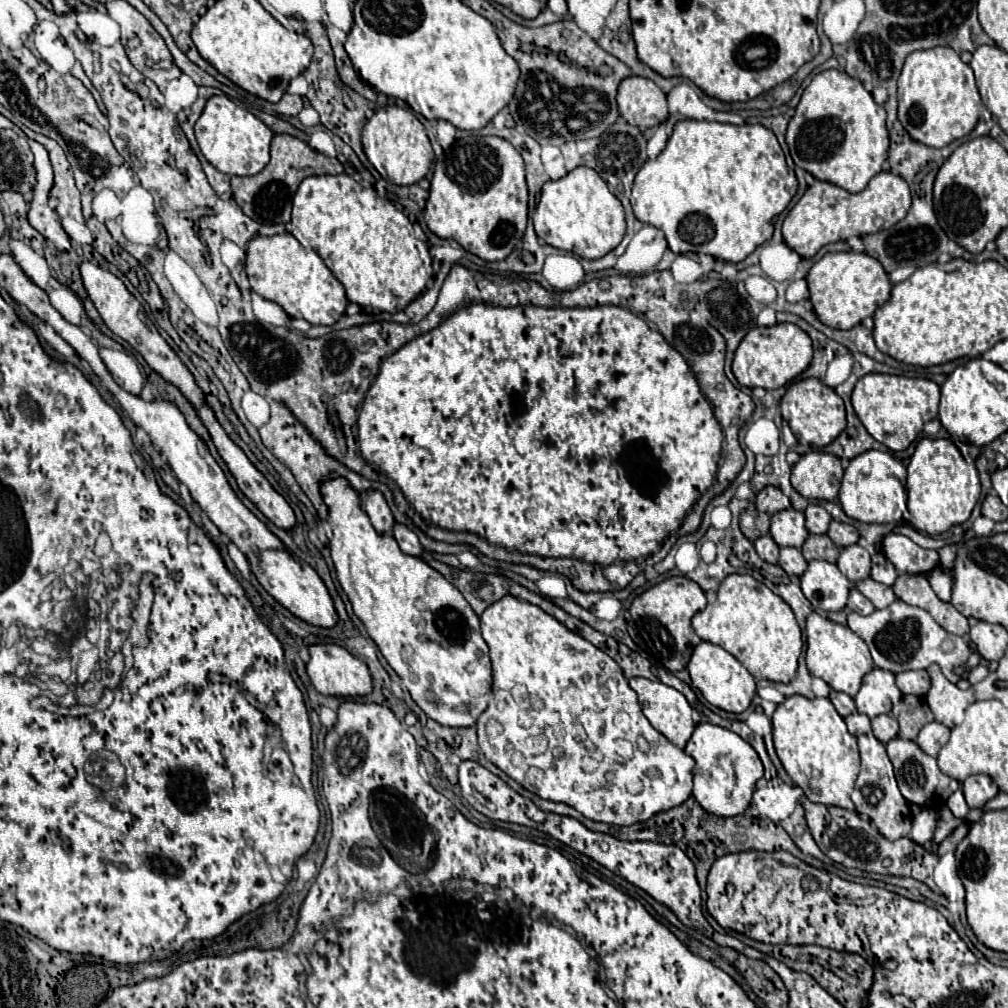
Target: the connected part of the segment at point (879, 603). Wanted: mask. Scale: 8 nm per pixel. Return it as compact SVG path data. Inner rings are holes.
M867 578L867 580L857 582L855 588L859 592L863 592L875 604L875 608L885 608L885 606L889 606L889 604L893 604L897 600L897 596L895 596L895 592L893 592L891 586L879 584L873 578Z

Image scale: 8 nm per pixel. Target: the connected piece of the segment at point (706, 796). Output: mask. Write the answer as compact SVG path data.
M699 722L695 726L695 732L689 738L685 752L691 758L695 758L695 768L693 768L695 800L709 814L717 814L717 816L743 814L745 808L751 804L755 782L763 776L763 764L757 752L735 732L721 726L713 726L709 722Z

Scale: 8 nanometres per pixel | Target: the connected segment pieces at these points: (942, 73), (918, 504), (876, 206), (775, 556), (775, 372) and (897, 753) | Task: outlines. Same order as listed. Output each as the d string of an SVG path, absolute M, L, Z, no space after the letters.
M949 46L911 52L899 76L899 122L913 140L943 148L953 140L967 136L977 124L983 110L981 96L975 86L973 70Z
M921 438L907 466L907 510L915 530L935 536L963 524L981 496L981 482L975 464L969 464L951 440Z
M879 172L873 176L865 190L849 194L847 190L815 180L815 184L801 196L801 200L789 210L783 222L783 240L801 258L813 258L825 244L847 240L851 236L865 236L879 230L887 230L905 218L911 208L911 192L901 176L891 172Z
M761 536L755 540L755 550L757 554L769 562L769 564L777 564L779 560L779 546L775 544L775 540L771 536Z
M775 324L769 328L753 328L741 340L735 358L733 358L733 374L737 376L741 386L747 388L781 388L799 376L813 358L813 344L807 332L803 332L795 324Z
M895 738L887 744L887 748L889 748L891 764L895 768L895 778L899 782L899 790L905 800L909 800L917 806L923 806L923 808L941 808L947 802L947 798L959 788L959 782L949 778L947 774L943 774L937 766L937 760L933 756L925 754L915 742Z

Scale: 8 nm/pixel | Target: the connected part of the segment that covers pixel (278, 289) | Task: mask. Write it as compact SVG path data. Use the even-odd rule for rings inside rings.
M289 232L277 236L255 236L247 244L245 272L251 290L277 302L289 318L305 318L309 324L335 324L347 308L343 284L331 274L319 254L305 248Z

